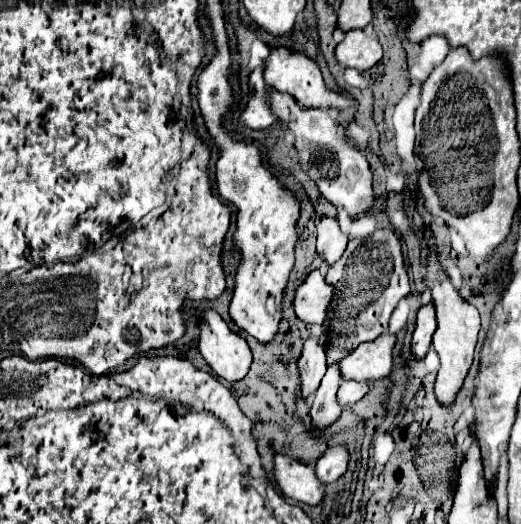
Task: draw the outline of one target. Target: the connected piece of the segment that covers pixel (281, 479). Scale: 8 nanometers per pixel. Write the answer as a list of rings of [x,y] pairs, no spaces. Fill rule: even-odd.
[[[282,453],[274,455],[274,481],[284,497],[306,505],[318,505],[324,497],[312,467]]]

